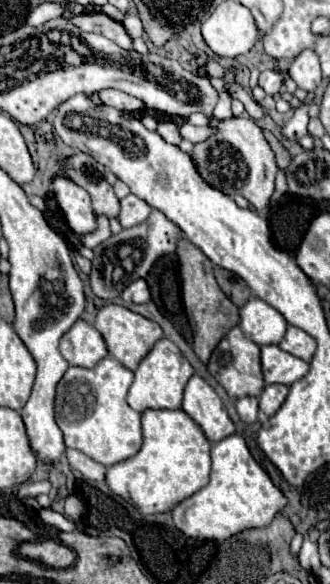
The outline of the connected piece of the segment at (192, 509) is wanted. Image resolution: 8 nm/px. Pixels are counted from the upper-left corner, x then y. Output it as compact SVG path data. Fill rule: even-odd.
M230 435L218 443L212 443L210 457L212 471L208 485L172 509L172 519L178 531L194 539L224 541L242 529L266 527L274 515L284 509L286 497L274 487L268 473L254 461L244 437Z

